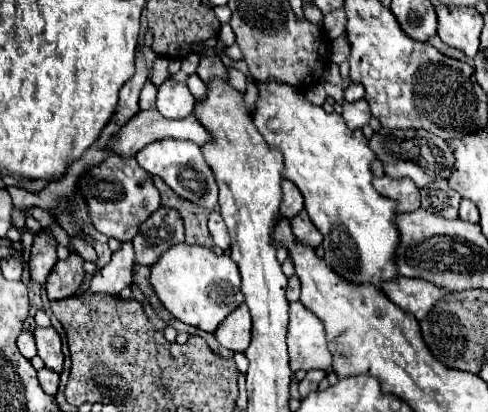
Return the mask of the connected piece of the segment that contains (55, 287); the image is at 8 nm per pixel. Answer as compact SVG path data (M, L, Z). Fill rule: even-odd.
M69 254L67 260L57 260L45 282L49 300L63 300L75 296L83 284L83 276L83 260L77 254Z

